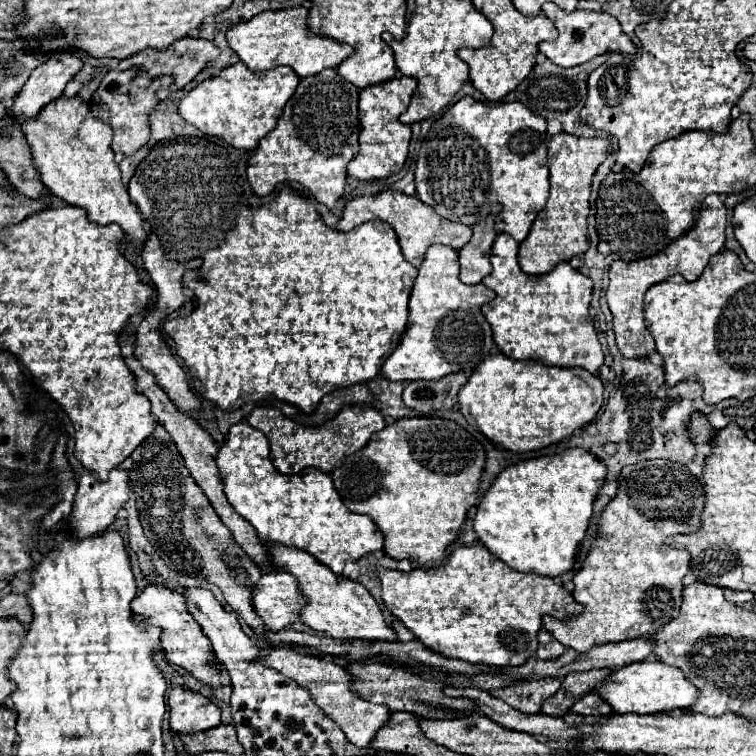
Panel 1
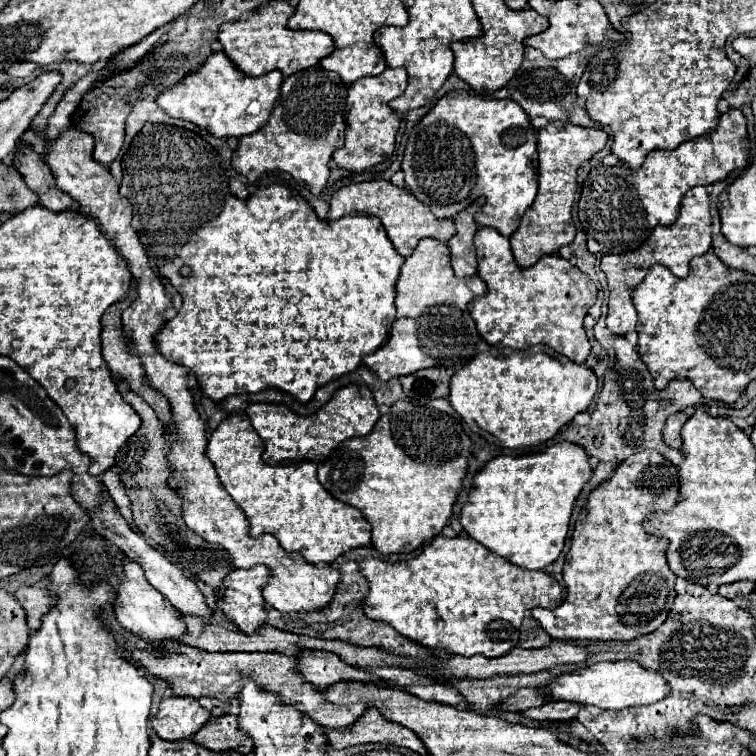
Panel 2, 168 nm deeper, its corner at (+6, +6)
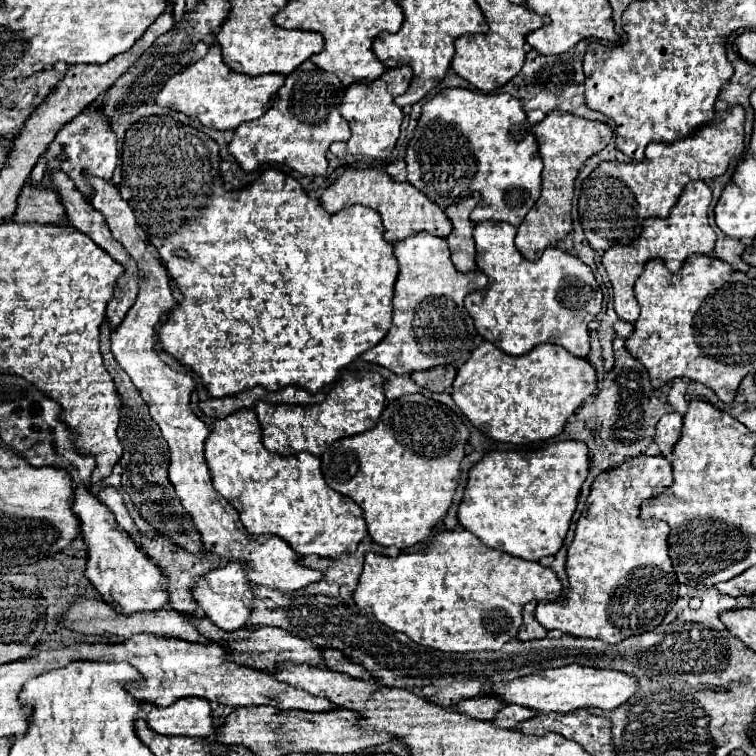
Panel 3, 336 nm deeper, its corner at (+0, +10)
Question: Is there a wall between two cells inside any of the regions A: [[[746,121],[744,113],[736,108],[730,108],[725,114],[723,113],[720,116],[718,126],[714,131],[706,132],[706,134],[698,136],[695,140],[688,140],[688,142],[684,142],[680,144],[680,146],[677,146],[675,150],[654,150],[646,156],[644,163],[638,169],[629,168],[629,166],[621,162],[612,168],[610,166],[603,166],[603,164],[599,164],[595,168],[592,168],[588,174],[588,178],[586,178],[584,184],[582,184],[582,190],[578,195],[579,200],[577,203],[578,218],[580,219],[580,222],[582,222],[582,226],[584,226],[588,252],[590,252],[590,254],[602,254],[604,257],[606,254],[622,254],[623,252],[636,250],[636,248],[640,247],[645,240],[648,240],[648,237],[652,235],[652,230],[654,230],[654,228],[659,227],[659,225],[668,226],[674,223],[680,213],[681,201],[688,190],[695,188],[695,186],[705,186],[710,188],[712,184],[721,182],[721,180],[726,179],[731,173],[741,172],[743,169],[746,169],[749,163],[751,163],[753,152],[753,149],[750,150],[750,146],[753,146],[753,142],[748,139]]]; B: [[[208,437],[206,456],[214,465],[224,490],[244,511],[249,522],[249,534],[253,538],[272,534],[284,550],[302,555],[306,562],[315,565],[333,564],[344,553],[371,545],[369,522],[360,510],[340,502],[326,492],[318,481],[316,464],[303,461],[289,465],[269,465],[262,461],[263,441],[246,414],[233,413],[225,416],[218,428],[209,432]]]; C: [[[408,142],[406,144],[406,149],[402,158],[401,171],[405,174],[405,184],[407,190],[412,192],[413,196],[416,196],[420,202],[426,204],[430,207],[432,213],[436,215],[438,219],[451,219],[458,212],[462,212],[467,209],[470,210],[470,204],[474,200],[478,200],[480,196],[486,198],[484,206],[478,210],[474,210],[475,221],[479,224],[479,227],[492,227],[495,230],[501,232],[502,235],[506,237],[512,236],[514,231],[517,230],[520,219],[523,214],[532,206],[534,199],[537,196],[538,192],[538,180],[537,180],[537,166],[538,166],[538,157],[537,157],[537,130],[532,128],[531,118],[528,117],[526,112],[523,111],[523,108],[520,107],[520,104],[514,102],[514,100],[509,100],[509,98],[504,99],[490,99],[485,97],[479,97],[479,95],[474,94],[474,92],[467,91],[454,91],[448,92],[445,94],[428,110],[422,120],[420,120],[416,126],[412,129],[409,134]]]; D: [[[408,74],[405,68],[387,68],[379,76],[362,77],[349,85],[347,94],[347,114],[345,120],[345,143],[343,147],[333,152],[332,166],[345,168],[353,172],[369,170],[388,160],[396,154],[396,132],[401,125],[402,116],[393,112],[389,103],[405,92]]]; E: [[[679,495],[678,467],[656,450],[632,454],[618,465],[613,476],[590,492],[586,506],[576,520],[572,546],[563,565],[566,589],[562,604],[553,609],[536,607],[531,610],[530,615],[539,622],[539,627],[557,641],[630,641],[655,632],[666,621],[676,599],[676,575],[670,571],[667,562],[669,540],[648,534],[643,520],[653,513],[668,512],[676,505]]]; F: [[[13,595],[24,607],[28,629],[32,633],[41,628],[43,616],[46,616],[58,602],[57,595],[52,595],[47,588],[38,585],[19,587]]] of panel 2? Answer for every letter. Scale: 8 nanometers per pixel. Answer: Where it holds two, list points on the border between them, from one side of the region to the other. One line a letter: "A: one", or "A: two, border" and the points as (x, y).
A: one
B: one
C: one
D: one
E: one
F: one

